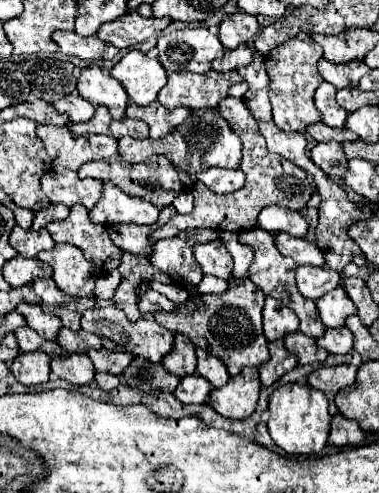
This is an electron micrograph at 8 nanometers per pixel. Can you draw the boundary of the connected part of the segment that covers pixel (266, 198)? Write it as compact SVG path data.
M225 98L225 100L221 100L219 114L221 114L221 118L227 120L231 130L243 142L241 170L247 176L245 188L241 188L241 190L237 190L233 194L221 196L221 194L211 192L205 184L197 182L193 186L193 196L195 196L193 212L189 212L185 216L183 214L175 214L163 228L157 228L149 236L151 246L159 238L167 238L167 236L173 236L177 232L191 230L191 228L213 228L213 230L227 228L227 230L233 230L233 232L243 232L243 230L249 230L249 228L257 226L257 216L259 216L263 206L277 204L277 206L285 206L285 208L291 208L291 210L301 210L307 204L307 200L311 198L313 184L309 182L307 174L297 164L293 164L291 160L285 160L283 156L277 156L277 154L267 150L265 138L261 136L257 124L255 124L249 108L245 108L243 100L239 100L239 98Z

